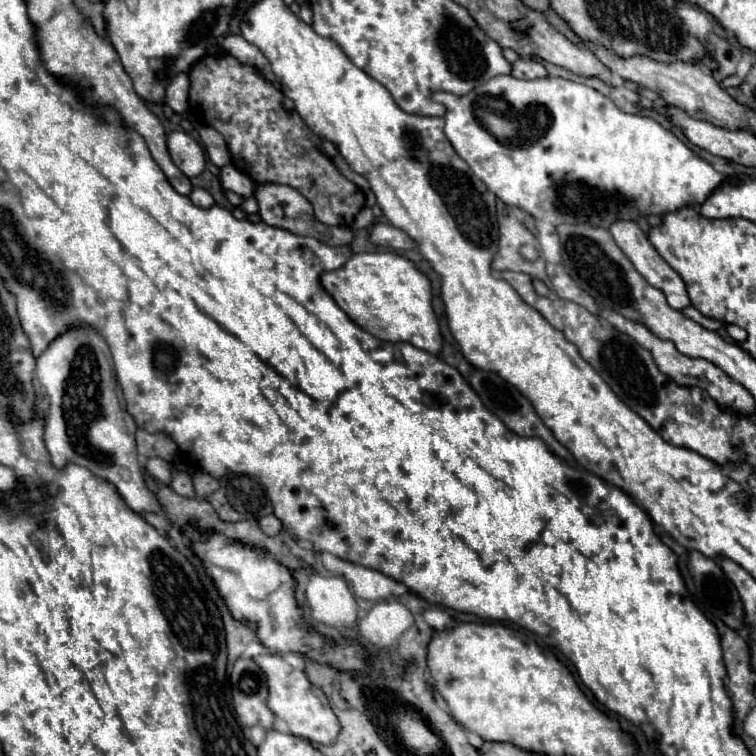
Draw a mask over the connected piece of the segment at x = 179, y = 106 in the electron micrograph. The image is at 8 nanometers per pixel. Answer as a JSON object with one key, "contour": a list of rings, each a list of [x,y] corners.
{"contour":[[[185,72],[177,74],[167,90],[165,90],[165,104],[171,106],[175,112],[185,112],[187,110],[187,92],[189,92],[189,78]]]}

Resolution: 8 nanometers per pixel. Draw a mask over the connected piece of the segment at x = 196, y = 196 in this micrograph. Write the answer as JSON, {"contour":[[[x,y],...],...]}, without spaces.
{"contour":[[[193,188],[191,194],[189,194],[189,198],[191,198],[193,204],[197,204],[197,206],[201,206],[201,208],[213,206],[213,196],[211,196],[207,190],[203,190],[203,188]]]}

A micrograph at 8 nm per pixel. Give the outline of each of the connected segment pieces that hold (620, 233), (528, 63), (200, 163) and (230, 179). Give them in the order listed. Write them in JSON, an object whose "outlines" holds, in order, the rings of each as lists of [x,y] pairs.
{"outlines":[[[[617,220],[617,222],[611,224],[609,232],[611,232],[615,244],[617,244],[617,246],[623,250],[623,254],[633,262],[633,266],[637,268],[637,272],[643,274],[645,280],[651,282],[655,288],[663,290],[667,302],[669,302],[673,308],[685,308],[685,306],[689,306],[689,302],[687,302],[687,290],[685,290],[683,280],[681,280],[679,274],[655,252],[655,248],[651,246],[651,242],[649,242],[647,236],[643,234],[643,230],[641,230],[633,220]]],[[[519,58],[513,64],[513,76],[515,78],[523,78],[523,80],[535,80],[535,78],[547,78],[547,72],[539,62]]],[[[171,132],[167,136],[167,148],[169,148],[171,160],[185,176],[193,178],[205,170],[205,152],[189,134]]],[[[233,164],[221,168],[221,186],[243,198],[249,198],[253,194],[253,178],[241,172],[239,168],[235,168]]]]}

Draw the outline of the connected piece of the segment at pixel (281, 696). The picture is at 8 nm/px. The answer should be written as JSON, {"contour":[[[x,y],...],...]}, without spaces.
{"contour":[[[265,654],[257,656],[255,662],[261,666],[261,670],[267,674],[269,682],[269,708],[275,712],[275,716],[285,722],[287,730],[299,738],[305,738],[309,742],[317,742],[323,746],[331,746],[337,742],[337,736],[341,732],[341,724],[335,716],[335,712],[329,706],[327,696],[323,694],[321,688],[309,682],[303,670],[293,668],[283,660],[279,654]]]}

